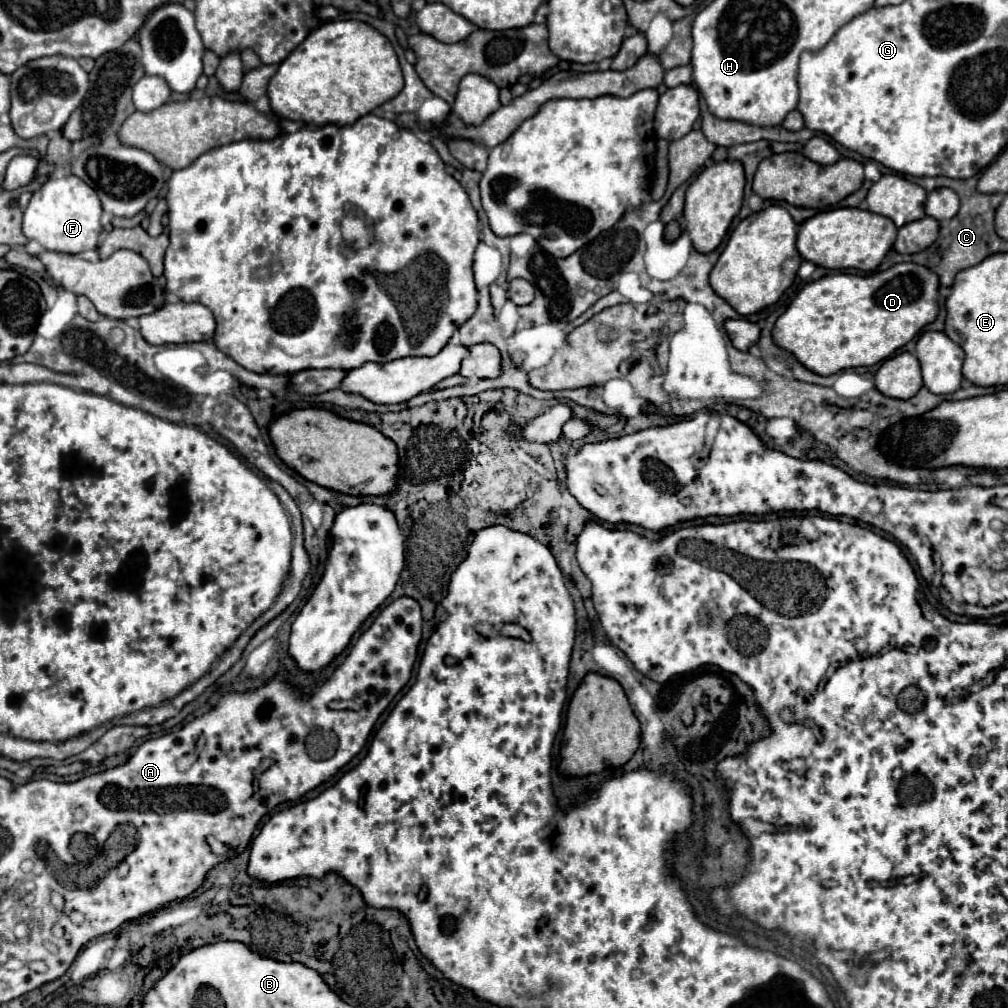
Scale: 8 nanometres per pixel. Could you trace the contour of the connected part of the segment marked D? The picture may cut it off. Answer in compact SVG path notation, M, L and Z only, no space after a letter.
M914 262L894 264L888 270L872 274L828 274L808 282L776 320L772 340L782 350L796 356L808 370L830 376L846 368L874 366L890 358L898 348L916 338L920 330L938 316L938 276L926 266Z

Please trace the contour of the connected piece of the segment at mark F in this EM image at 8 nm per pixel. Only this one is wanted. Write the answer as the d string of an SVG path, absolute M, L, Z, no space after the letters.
M74 174L62 178L48 178L32 194L24 210L22 232L28 240L36 240L46 250L78 254L96 248L98 236L102 232L100 216L102 216L102 204L92 186L86 186L86 182L82 182Z

